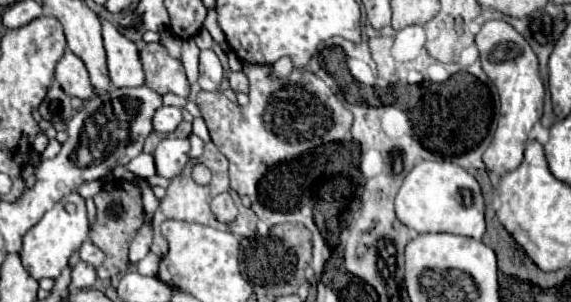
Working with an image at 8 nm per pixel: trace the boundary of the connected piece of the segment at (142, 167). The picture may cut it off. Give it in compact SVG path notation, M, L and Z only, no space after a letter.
M141 153L137 155L135 159L131 159L127 165L125 165L131 173L135 173L137 177L141 179L149 179L153 177L157 171L155 171L155 163L153 163L153 155L147 155L147 153Z

